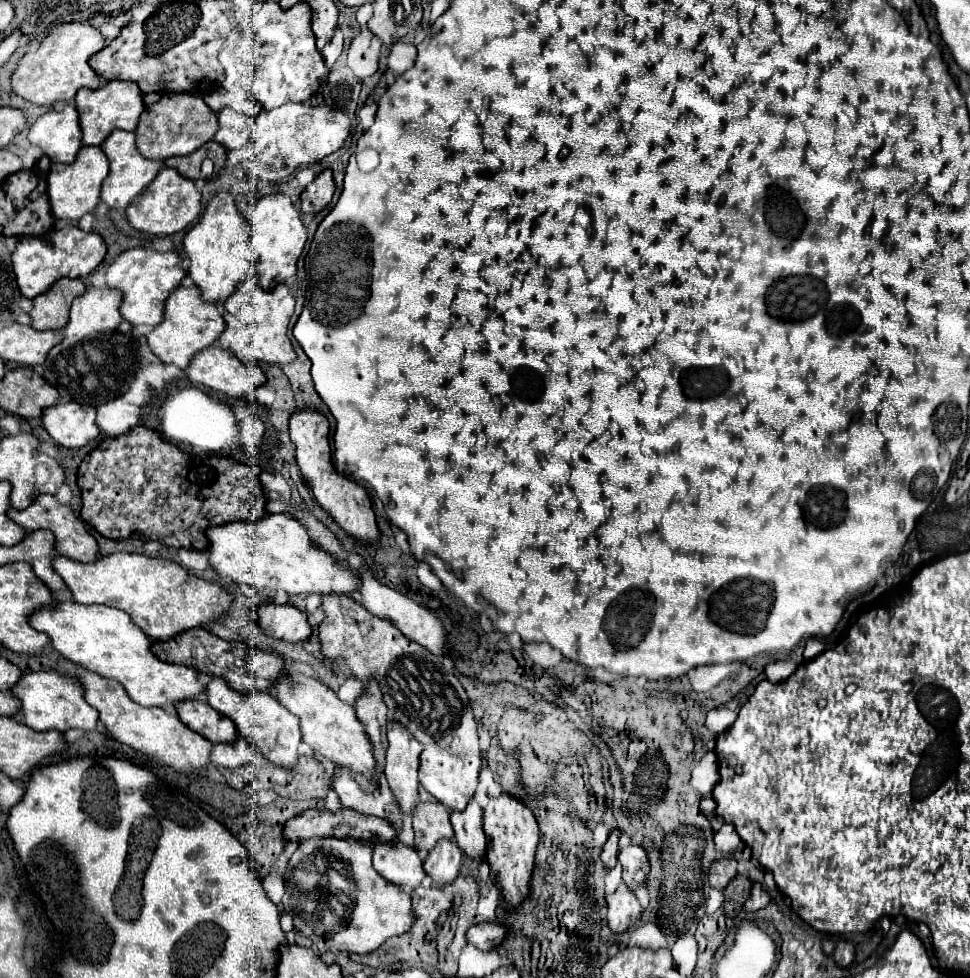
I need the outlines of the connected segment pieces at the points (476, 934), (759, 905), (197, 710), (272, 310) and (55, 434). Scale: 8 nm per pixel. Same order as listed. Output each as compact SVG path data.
M480 922L468 930L466 938L468 938L468 944L476 946L482 952L488 952L502 942L504 932L506 932L506 928L502 924L498 926L498 924L490 924L490 922Z
M754 884L752 894L750 894L750 898L746 900L744 910L746 910L746 912L758 912L758 910L766 908L770 902L772 902L772 900L770 900L768 892L766 892L766 890L764 890L760 884Z
M200 700L176 702L176 712L190 730L198 732L210 742L234 742L236 738L236 726L232 724L232 720L214 710L206 702Z
M252 276L222 304L226 328L218 338L218 344L236 354L242 362L268 362L268 364L290 364L296 360L294 346L288 338L288 322L294 312L294 298L286 284L278 284L274 290L264 290L258 278Z
M78 402L54 404L42 412L42 426L58 446L82 448L100 434L94 416L92 406L80 406Z

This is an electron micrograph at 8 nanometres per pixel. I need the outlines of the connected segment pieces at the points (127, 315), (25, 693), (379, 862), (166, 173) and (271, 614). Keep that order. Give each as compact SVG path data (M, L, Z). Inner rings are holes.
M132 248L132 250L122 252L108 266L106 286L122 292L120 314L124 320L128 320L132 326L140 326L140 324L156 326L162 322L162 310L164 310L166 298L176 286L180 286L184 276L186 276L186 270L182 270L180 256L176 252L156 252L150 248Z
M56 670L24 674L12 688L12 694L20 700L20 722L32 730L64 732L70 728L80 728L90 732L96 728L98 712L84 700L82 686L74 678L68 678Z
M398 840L396 844L377 844L372 855L373 867L388 882L402 886L404 890L414 890L424 878L422 860L414 846Z
M164 166L158 172L158 176L150 182L150 186L142 194L138 194L138 198L132 200L132 204L126 208L126 216L130 226L138 232L168 236L196 222L200 216L200 210L202 210L202 200L200 200L200 192L194 186L194 180L188 180L180 176L176 170Z
M268 600L260 604L256 612L258 624L266 636L286 642L304 642L312 632L306 614L292 604L278 604Z

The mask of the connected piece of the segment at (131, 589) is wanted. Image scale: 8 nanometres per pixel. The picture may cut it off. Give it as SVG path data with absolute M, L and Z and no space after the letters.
M114 552L92 564L84 564L66 556L56 556L52 566L62 576L76 602L120 608L128 612L136 626L140 626L152 640L166 640L182 630L214 622L232 604L232 596L218 584L200 580L180 564L162 558Z

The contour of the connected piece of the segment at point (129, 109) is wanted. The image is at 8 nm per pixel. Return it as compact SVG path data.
M112 80L106 82L104 86L100 86L98 90L88 90L82 88L78 90L78 94L74 96L74 104L76 110L80 114L80 126L82 126L82 142L86 146L100 146L106 136L120 128L120 130L128 130L132 132L138 124L138 118L144 110L144 102L142 102L142 92L138 88L136 82L122 82L122 80Z

